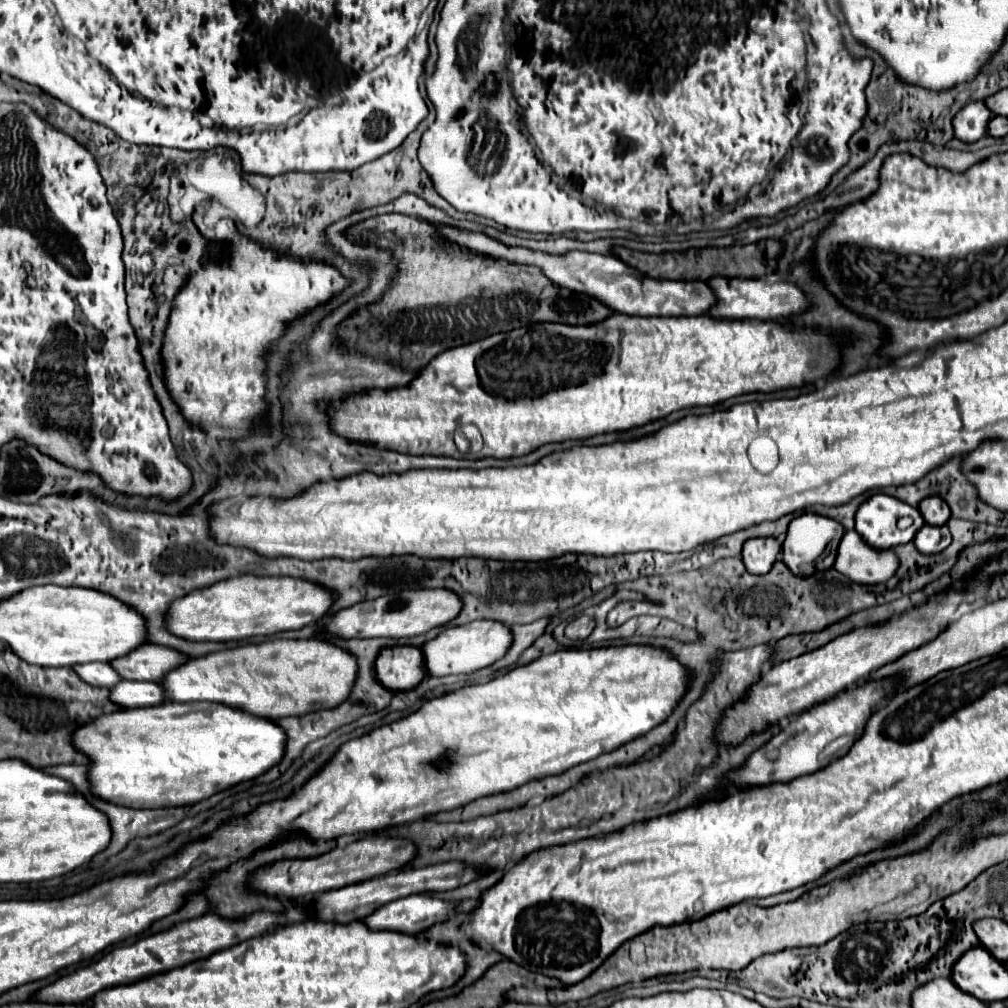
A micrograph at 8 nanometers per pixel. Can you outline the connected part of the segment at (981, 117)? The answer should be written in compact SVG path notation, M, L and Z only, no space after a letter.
M983 100L971 102L953 120L955 136L963 142L977 142L979 138L987 136L987 126L991 118L993 114L989 114L989 108L985 108Z

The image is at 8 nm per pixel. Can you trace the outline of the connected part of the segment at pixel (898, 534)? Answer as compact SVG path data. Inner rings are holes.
M873 494L855 514L855 530L877 550L889 550L911 542L923 524L925 520L917 508L887 494ZM901 516L913 516L913 526L909 530L897 528L897 520Z

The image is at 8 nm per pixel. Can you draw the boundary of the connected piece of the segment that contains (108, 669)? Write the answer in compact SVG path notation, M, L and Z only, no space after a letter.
M91 662L91 664L77 666L73 670L87 684L99 686L99 688L113 688L113 686L117 686L117 682L123 682L121 674L117 674L117 670L113 670L113 666L109 662Z

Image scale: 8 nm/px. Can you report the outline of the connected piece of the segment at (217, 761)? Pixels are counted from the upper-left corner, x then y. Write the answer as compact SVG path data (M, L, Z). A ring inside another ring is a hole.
M165 702L159 706L147 706L147 708L131 708L131 710L119 710L113 712L109 716L101 716L93 722L89 722L87 726L79 728L73 734L73 746L77 750L81 750L83 754L87 754L93 762L91 770L89 770L89 780L93 782L93 792L99 794L101 798L107 798L115 804L123 804L123 806L131 806L131 808L165 808L165 806L185 806L185 804L195 804L201 802L225 788L231 788L239 782L247 782L253 780L261 774L265 774L267 770L271 770L273 766L277 766L277 762L281 762L281 758L285 756L285 730L281 730L281 726L275 726L273 720L269 718L253 718L253 714L241 714L241 710L233 710L233 706L225 706L221 702L187 702L187 704L179 704L179 702Z

